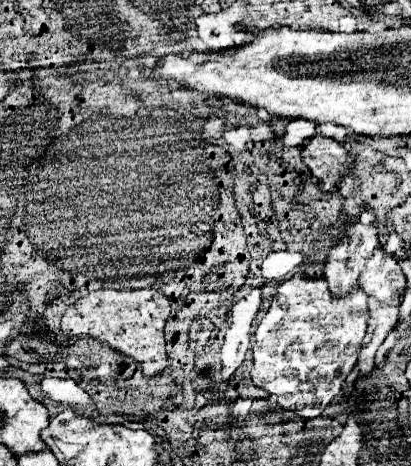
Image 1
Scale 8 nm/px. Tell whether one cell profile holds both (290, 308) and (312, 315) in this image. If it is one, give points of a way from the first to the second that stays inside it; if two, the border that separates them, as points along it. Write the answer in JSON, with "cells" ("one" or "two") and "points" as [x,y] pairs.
{"cells":"one","points":[[303,309]]}

